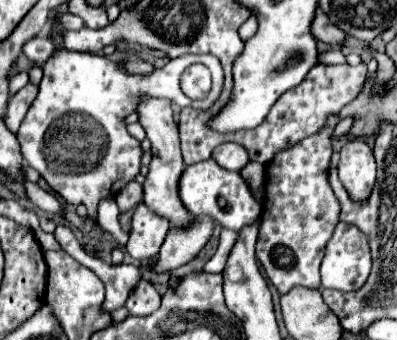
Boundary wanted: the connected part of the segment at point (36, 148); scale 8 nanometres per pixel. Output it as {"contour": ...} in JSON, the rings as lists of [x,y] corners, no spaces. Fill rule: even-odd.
{"contour":[[[52,18],[48,24],[48,38],[54,42],[56,52],[52,54],[50,60],[46,60],[42,64],[44,70],[44,78],[40,82],[40,92],[36,96],[36,100],[32,102],[26,118],[20,124],[20,130],[16,132],[18,142],[22,146],[22,154],[24,160],[36,168],[40,172],[40,176],[46,180],[46,184],[64,198],[64,202],[72,204],[72,206],[80,206],[84,204],[88,210],[88,220],[98,226],[98,206],[102,200],[106,198],[114,198],[114,192],[118,194],[128,182],[132,182],[138,174],[140,174],[140,160],[142,160],[142,146],[140,142],[128,134],[126,130],[126,122],[124,118],[132,112],[136,112],[136,104],[140,102],[142,96],[152,96],[152,98],[166,98],[166,100],[174,100],[180,108],[195,108],[196,110],[208,110],[222,94],[222,86],[224,86],[224,72],[220,66],[220,60],[212,54],[184,54],[180,58],[170,60],[164,68],[150,72],[150,76],[136,76],[136,74],[128,74],[128,70],[124,70],[124,66],[112,62],[106,56],[100,54],[90,54],[90,52],[70,52],[62,46],[62,36],[64,36],[64,28],[60,28],[60,20]],[[192,64],[206,64],[206,68],[210,68],[212,72],[212,92],[206,100],[190,100],[188,96],[184,96],[184,92],[180,90],[180,74],[184,72],[184,68],[192,66]]]}

